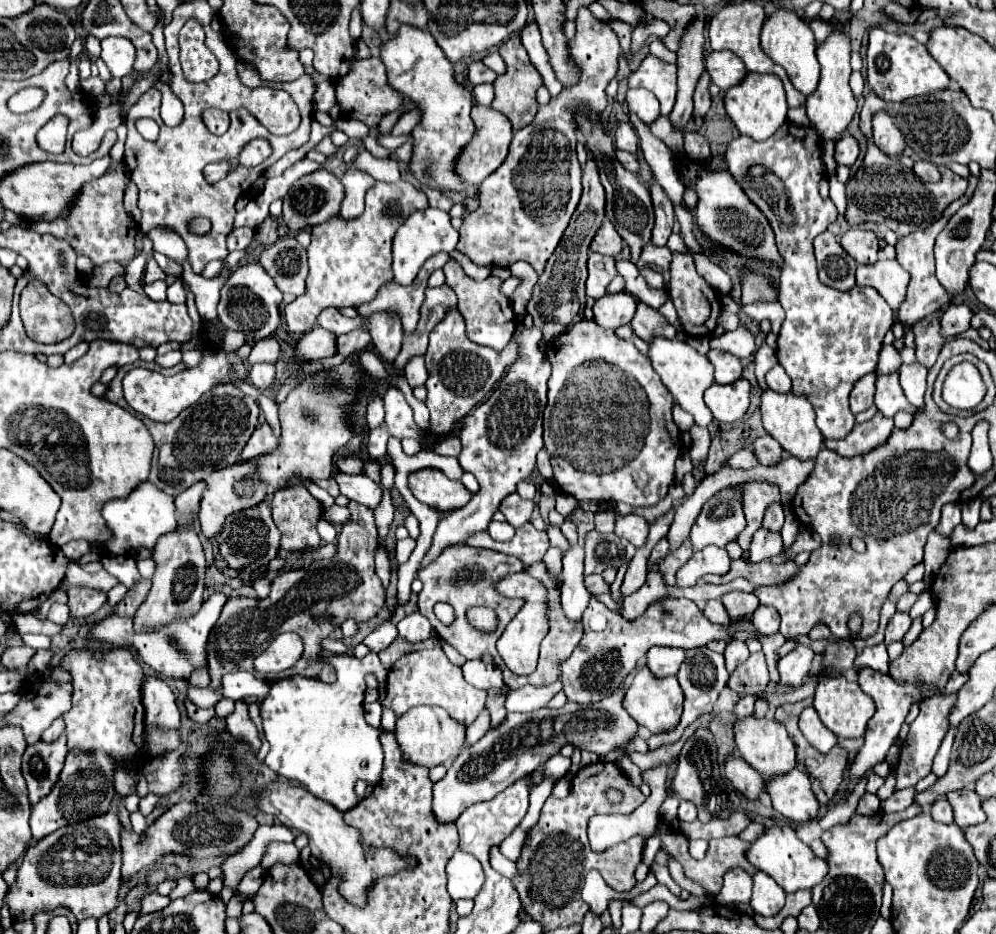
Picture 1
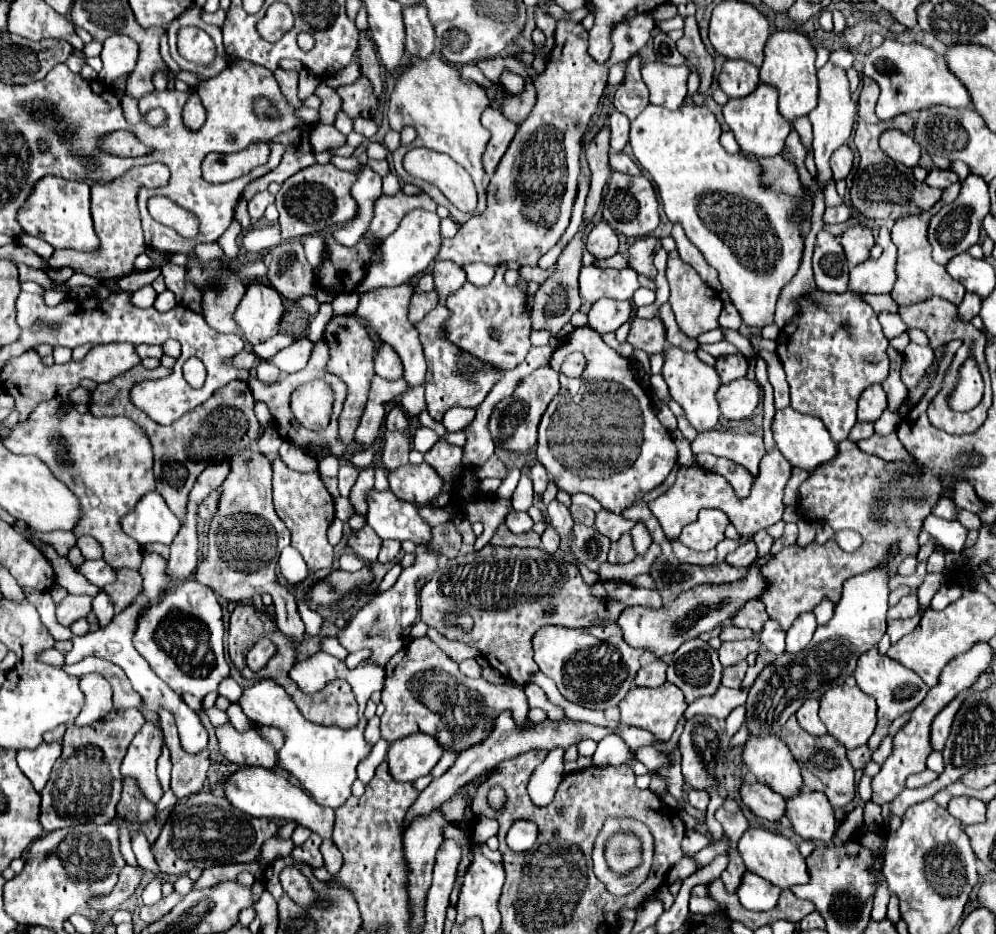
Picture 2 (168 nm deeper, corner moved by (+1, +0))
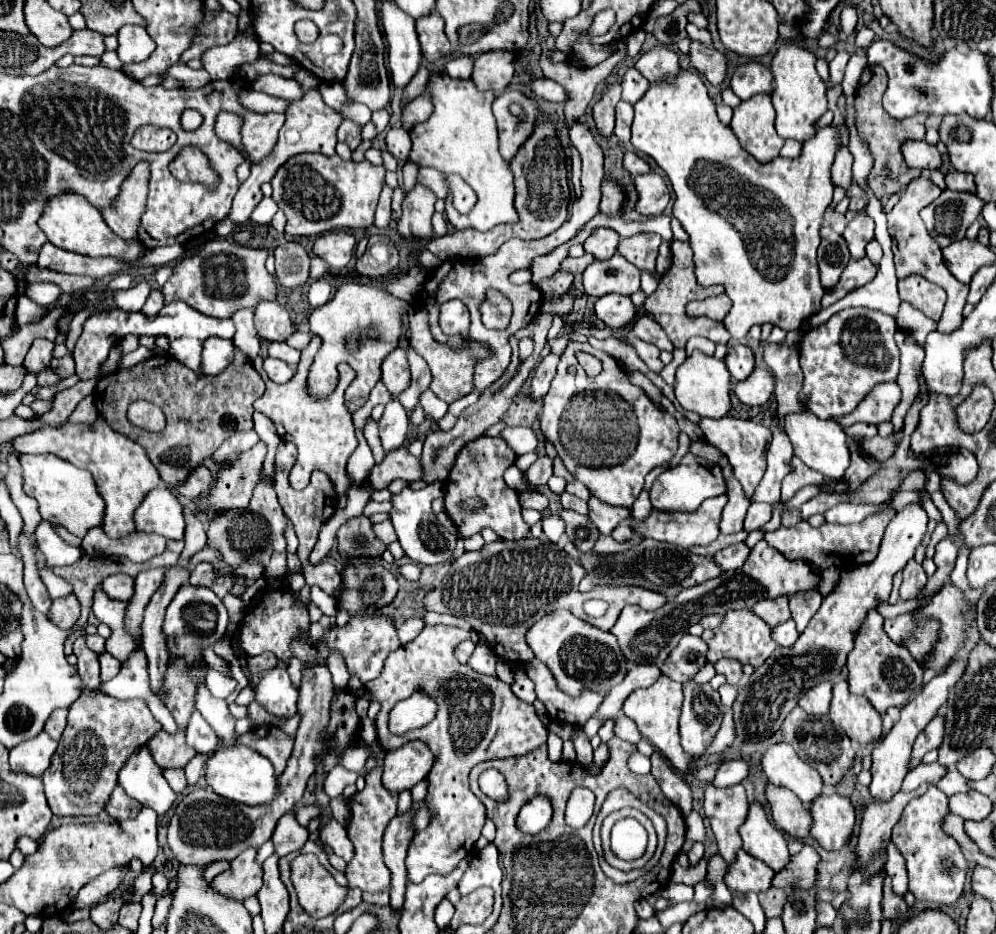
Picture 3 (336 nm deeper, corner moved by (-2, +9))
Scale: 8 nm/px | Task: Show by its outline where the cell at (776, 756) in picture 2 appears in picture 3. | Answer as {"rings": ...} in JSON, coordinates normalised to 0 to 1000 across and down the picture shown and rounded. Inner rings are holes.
{"rings":[[[776,797],[764,812],[764,820],[768,831],[778,842],[788,842],[798,848],[804,859],[810,863],[814,861],[826,844],[822,829],[806,816],[794,797]]]}

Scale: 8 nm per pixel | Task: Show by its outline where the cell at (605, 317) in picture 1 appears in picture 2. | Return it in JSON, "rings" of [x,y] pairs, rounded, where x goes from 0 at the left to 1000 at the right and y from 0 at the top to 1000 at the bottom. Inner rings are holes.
{"rings":[[[602,320],[594,327],[592,335],[592,350],[602,359],[618,354],[635,339],[635,324],[633,322],[618,322],[618,320]]]}

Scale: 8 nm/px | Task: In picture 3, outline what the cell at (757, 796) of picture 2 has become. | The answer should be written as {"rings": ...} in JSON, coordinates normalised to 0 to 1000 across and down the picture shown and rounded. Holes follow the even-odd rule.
{"rings":[[[778,839],[768,842],[768,852],[774,865],[774,876],[778,884],[798,897],[812,895],[814,884],[814,872],[810,863],[794,850],[794,846]]]}

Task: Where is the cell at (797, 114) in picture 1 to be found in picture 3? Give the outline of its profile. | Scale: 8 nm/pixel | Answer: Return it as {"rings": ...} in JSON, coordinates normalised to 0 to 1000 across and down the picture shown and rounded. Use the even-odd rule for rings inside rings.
{"rings":[[[792,148],[792,150],[788,150],[788,156],[784,158],[782,166],[786,169],[800,169],[804,165],[804,158],[806,158],[806,154],[800,154],[796,148]]]}

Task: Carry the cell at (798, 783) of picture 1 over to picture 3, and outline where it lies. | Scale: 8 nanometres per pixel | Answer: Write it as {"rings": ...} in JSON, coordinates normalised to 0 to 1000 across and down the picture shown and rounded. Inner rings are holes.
{"rings":[[[824,850],[812,861],[812,869],[816,876],[814,895],[828,910],[844,910],[858,882],[858,867],[852,854],[842,850]]]}

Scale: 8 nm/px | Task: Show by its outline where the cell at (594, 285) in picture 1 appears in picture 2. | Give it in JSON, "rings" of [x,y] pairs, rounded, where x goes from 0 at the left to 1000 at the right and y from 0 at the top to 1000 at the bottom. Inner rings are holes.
{"rings":[[[590,284],[582,290],[582,316],[590,324],[598,324],[604,318],[633,322],[641,307],[641,294],[635,288],[600,288]]]}

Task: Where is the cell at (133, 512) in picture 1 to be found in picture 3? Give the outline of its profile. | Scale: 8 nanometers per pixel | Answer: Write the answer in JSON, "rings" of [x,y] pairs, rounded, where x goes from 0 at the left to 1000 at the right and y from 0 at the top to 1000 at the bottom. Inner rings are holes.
{"rings":[[[164,520],[152,525],[142,542],[136,546],[136,563],[138,567],[148,572],[182,578],[186,559],[182,550],[182,540],[176,529],[172,529],[172,525]]]}

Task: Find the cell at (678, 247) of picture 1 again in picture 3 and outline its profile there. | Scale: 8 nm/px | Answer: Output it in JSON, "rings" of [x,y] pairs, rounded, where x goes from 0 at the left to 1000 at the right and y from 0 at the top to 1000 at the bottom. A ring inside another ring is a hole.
{"rings":[[[666,258],[661,268],[661,274],[659,276],[659,291],[666,294],[673,285],[674,269],[673,260]]]}

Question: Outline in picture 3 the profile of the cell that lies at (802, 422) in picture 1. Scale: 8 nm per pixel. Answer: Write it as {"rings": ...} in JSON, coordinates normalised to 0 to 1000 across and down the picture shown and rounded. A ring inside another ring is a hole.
{"rings":[[[806,439],[790,443],[786,450],[788,463],[796,475],[796,484],[802,493],[806,493],[812,501],[828,507],[828,512],[844,512],[852,499],[852,480],[850,465],[838,450],[822,450],[818,443]]]}

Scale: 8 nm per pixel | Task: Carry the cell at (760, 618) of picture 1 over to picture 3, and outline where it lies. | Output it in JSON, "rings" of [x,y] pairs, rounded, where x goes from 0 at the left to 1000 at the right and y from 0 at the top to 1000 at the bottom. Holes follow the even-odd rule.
{"rings":[[[790,664],[790,666],[784,666],[782,670],[778,670],[774,675],[774,683],[782,690],[782,692],[794,692],[800,683],[800,675],[798,675],[798,666],[796,664]]]}

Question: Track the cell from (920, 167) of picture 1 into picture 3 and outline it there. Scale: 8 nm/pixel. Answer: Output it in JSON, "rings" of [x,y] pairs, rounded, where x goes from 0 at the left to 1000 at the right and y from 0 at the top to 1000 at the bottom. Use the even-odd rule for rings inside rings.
{"rings":[[[953,180],[949,184],[949,197],[955,203],[979,203],[979,195],[977,195],[975,186],[963,184],[963,182],[957,182],[957,180]]]}

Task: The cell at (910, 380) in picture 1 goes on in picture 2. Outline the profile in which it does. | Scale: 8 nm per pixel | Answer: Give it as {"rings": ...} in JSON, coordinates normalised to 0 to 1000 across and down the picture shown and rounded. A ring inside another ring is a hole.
{"rings":[[[914,367],[908,374],[908,391],[906,391],[906,408],[910,414],[918,414],[922,406],[928,401],[932,391],[936,389],[936,374],[934,372],[924,372],[920,367]]]}

